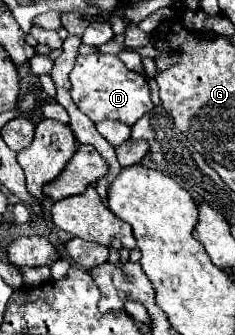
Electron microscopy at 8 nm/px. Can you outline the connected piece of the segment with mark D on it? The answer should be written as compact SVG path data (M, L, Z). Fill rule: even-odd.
M90 54L90 56L78 56L72 72L70 72L70 96L74 104L92 120L118 120L124 124L138 122L150 108L154 108L150 100L150 86L146 78L130 68L124 66L124 62L118 60L118 56L110 54Z

